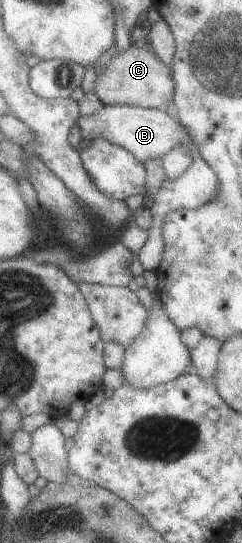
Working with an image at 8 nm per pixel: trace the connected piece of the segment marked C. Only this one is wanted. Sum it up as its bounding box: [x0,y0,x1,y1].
[91,48,172,108]

